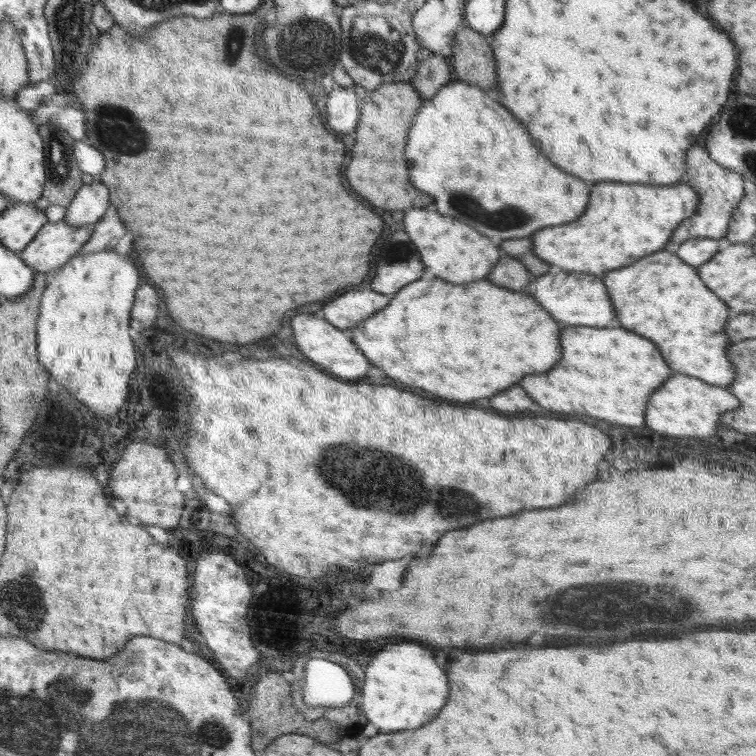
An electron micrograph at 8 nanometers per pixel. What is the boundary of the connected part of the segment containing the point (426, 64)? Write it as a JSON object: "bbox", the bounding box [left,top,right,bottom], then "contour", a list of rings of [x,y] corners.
{"bbox":[410,54,454,101],"contour":[[[435,54],[421,61],[416,74],[410,78],[410,83],[418,91],[420,99],[427,101],[445,84],[454,80],[450,59],[444,55]]]}

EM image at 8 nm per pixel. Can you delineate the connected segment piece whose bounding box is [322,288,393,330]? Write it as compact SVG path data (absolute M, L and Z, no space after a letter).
M374 290L346 292L322 308L322 316L339 330L350 330L366 318L382 310L392 300L392 294L382 294Z

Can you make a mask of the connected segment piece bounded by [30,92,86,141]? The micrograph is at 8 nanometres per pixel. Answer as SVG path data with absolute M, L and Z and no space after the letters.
M52 94L42 106L30 110L30 114L38 128L45 124L55 124L76 140L84 141L86 138L86 115L80 106L67 103L64 94Z

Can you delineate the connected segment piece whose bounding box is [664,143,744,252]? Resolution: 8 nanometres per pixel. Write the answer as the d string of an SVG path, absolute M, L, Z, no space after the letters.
M696 143L694 148L688 150L686 171L682 181L690 183L698 191L700 204L698 204L697 211L690 218L684 219L674 229L664 249L674 252L676 246L680 245L680 243L693 238L712 238L722 242L723 237L728 232L732 212L734 212L734 208L738 206L744 196L744 177L736 171L720 166L719 163L712 160L706 147Z

